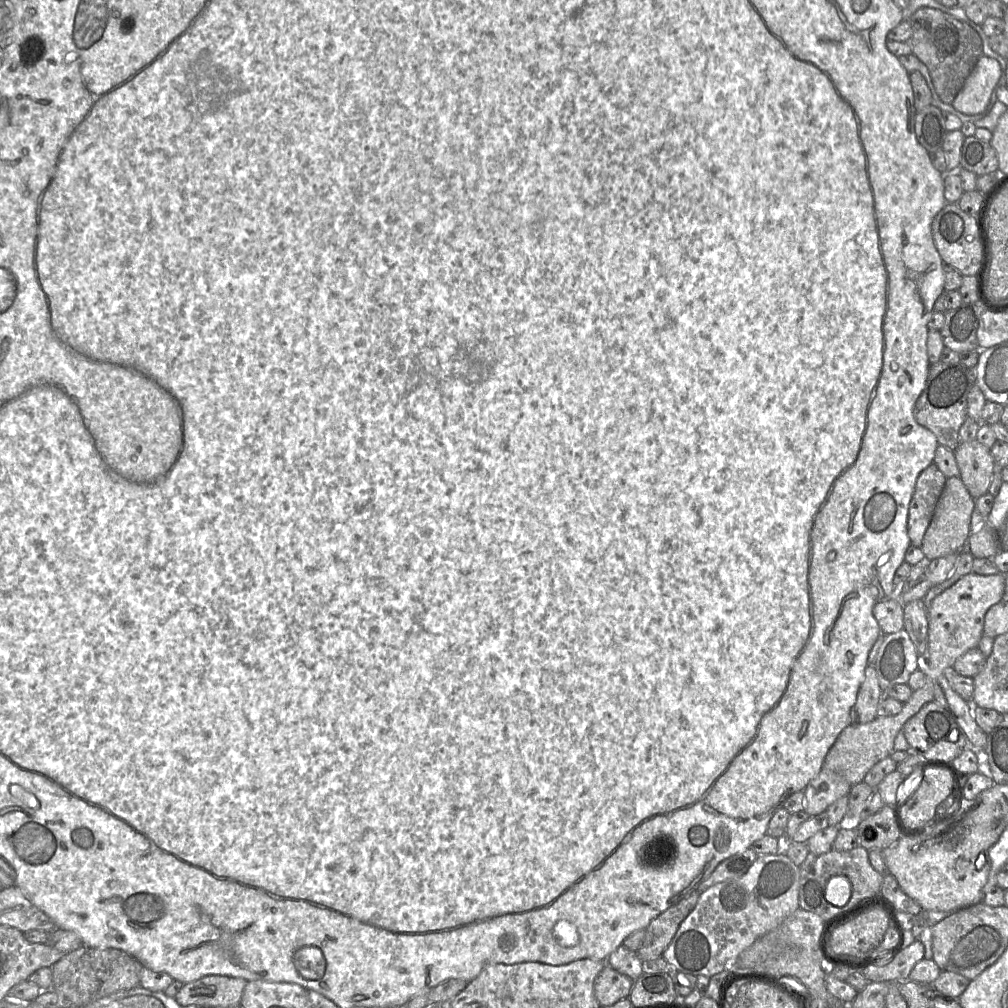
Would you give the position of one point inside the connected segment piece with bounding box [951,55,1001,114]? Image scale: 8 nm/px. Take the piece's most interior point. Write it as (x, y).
(973, 98)

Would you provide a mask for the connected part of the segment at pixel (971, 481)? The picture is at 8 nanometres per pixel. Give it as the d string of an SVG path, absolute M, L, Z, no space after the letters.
M976 439L960 442L954 450L962 482L970 495L977 499L988 493L994 473L994 458L990 449Z

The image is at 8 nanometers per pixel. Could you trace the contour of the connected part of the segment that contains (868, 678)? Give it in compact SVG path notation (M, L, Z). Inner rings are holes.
M874 664L865 669L865 680L861 684L857 700L851 708L851 723L867 723L874 720L878 714L878 705L884 696L881 690Z

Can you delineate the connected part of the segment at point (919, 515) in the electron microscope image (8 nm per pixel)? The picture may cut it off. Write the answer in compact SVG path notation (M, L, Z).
M934 463L925 468L917 478L907 520L908 536L911 545L915 547L922 545L946 479Z

